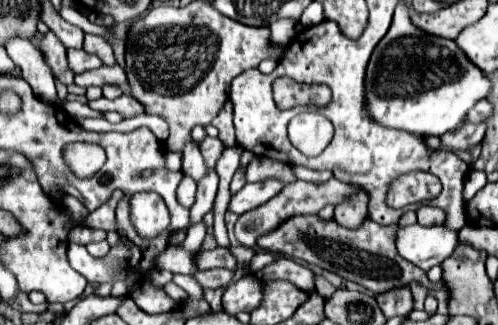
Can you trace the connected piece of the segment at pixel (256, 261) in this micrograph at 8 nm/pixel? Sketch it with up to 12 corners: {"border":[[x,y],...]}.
{"border":[[258,252],[250,262],[252,274],[260,272],[274,254]]}

